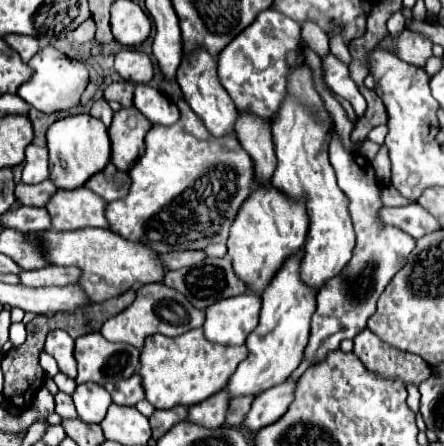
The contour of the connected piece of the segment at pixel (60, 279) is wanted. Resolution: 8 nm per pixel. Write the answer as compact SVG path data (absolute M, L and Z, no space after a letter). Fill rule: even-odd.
M45 266L39 270L31 270L31 272L21 272L21 284L23 286L67 286L77 282L79 278L79 270L73 266Z

